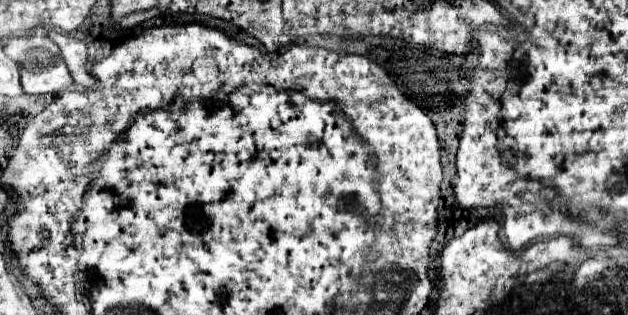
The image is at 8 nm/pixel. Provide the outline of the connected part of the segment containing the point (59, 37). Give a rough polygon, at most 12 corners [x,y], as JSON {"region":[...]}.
{"region":[[49,32],[65,64],[83,88],[93,88],[87,72],[85,42],[63,32]]}

